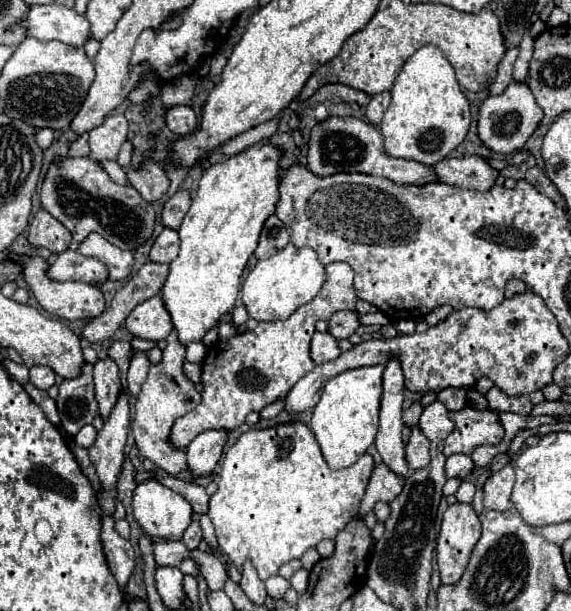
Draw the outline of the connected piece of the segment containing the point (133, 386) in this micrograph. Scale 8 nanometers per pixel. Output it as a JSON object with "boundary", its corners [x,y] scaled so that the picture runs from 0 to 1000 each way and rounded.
{"boundary":[[[240,576],[236,586],[229,589],[229,599],[226,599],[226,612],[222,612],[222,632],[226,632],[226,642],[233,648],[243,645],[247,638],[247,628],[254,625],[254,615],[264,602],[264,592],[257,589],[254,576]]]}

